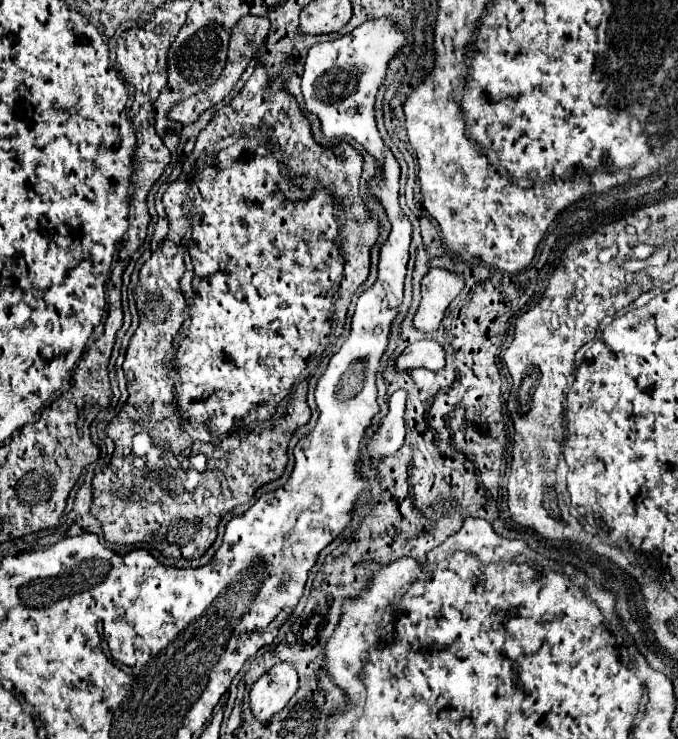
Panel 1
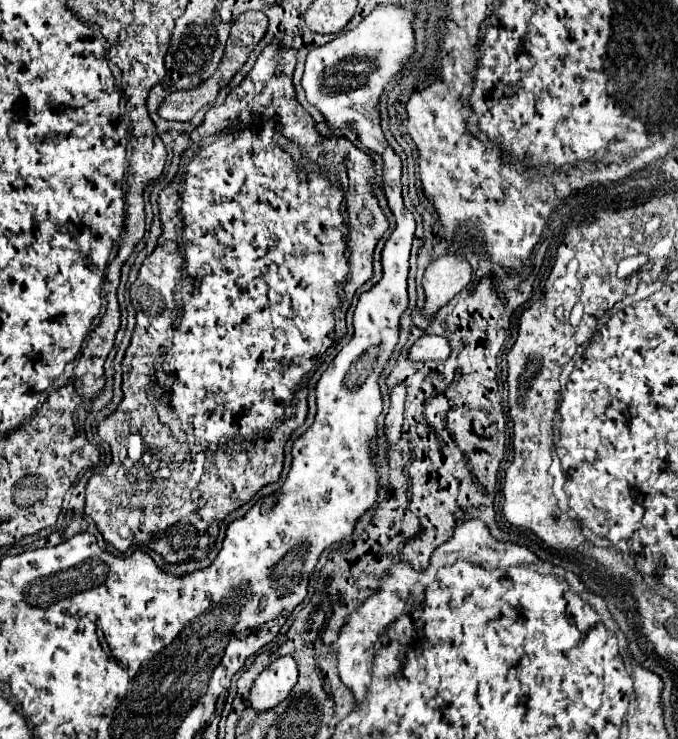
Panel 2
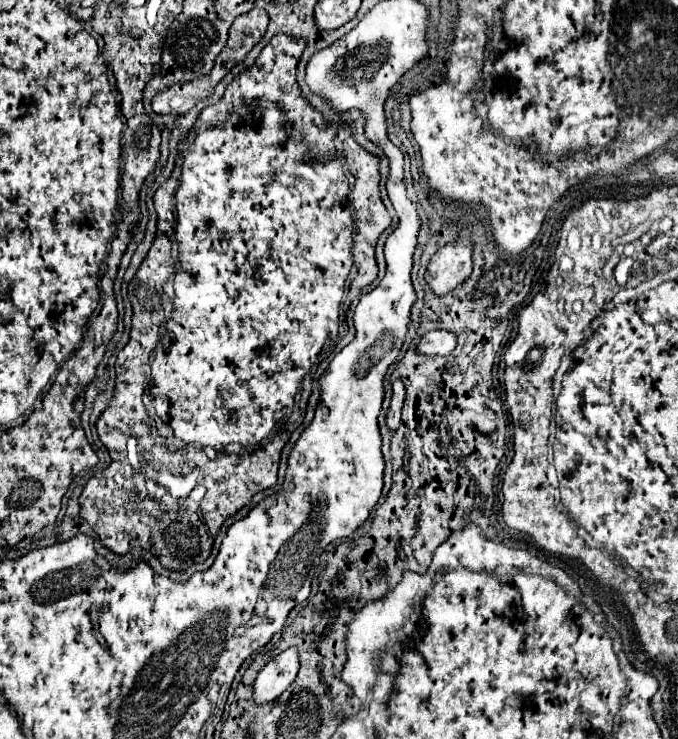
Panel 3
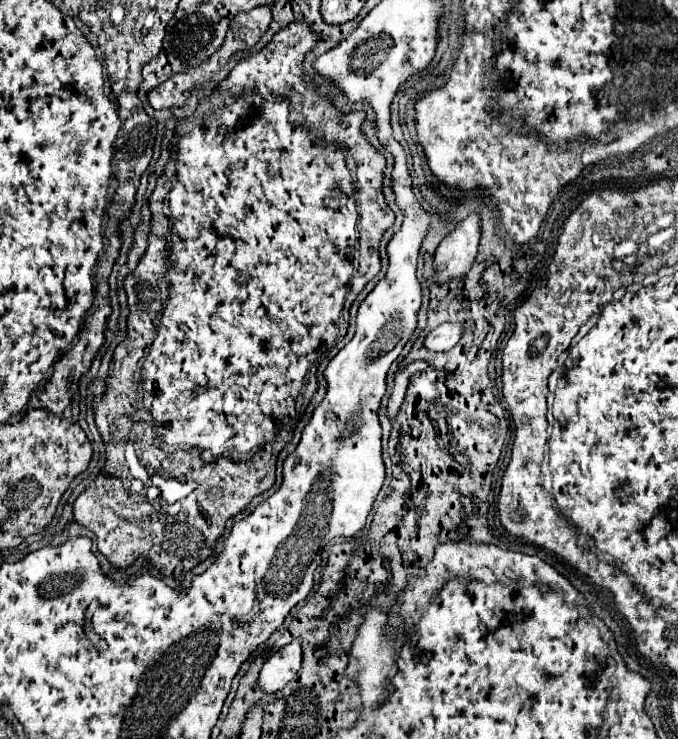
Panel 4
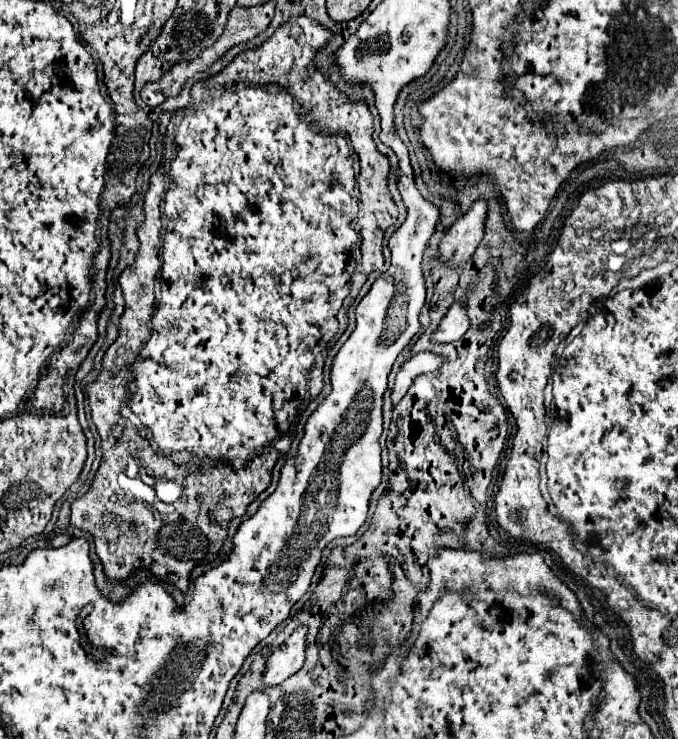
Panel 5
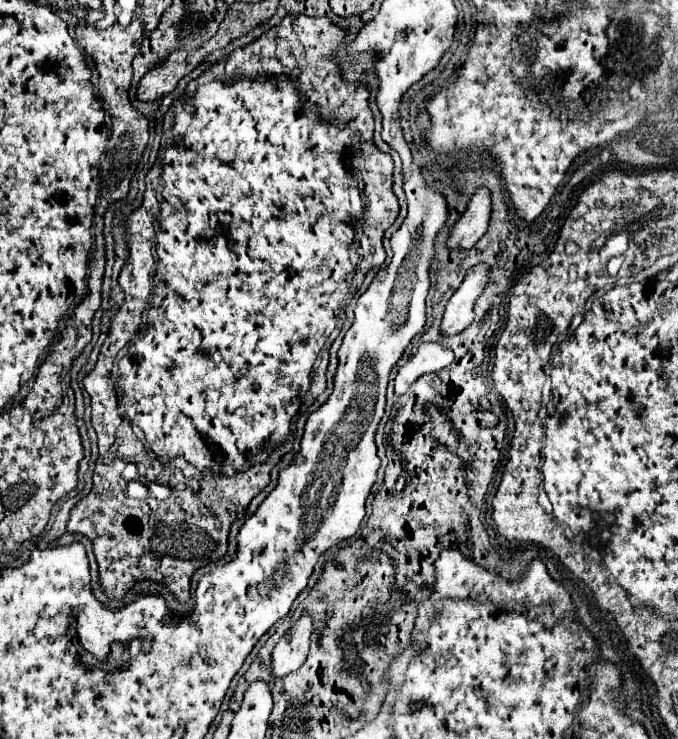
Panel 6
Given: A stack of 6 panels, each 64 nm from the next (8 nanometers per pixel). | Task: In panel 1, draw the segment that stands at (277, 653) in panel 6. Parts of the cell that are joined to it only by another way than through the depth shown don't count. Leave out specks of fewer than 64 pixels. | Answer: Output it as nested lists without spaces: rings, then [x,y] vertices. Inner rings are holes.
[[[288,662],[272,666],[250,690],[250,708],[256,720],[268,722],[280,712],[298,688],[298,674]]]

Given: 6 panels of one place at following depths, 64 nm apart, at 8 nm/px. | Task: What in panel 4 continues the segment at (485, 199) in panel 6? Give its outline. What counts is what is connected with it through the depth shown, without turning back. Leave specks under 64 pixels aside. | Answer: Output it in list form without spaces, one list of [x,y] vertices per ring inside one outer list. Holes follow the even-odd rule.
[[[470,214],[438,244],[434,270],[438,282],[448,282],[452,278],[464,276],[478,254],[480,242],[480,214]]]

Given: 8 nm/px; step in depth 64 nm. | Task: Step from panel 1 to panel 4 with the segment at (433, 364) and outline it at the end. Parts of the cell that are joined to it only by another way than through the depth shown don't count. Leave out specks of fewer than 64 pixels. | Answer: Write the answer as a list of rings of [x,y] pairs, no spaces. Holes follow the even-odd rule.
[[[444,322],[440,324],[438,328],[434,328],[426,340],[424,340],[424,346],[434,350],[434,352],[444,352],[444,350],[450,350],[456,346],[456,342],[460,340],[464,332],[464,326],[460,322]]]

